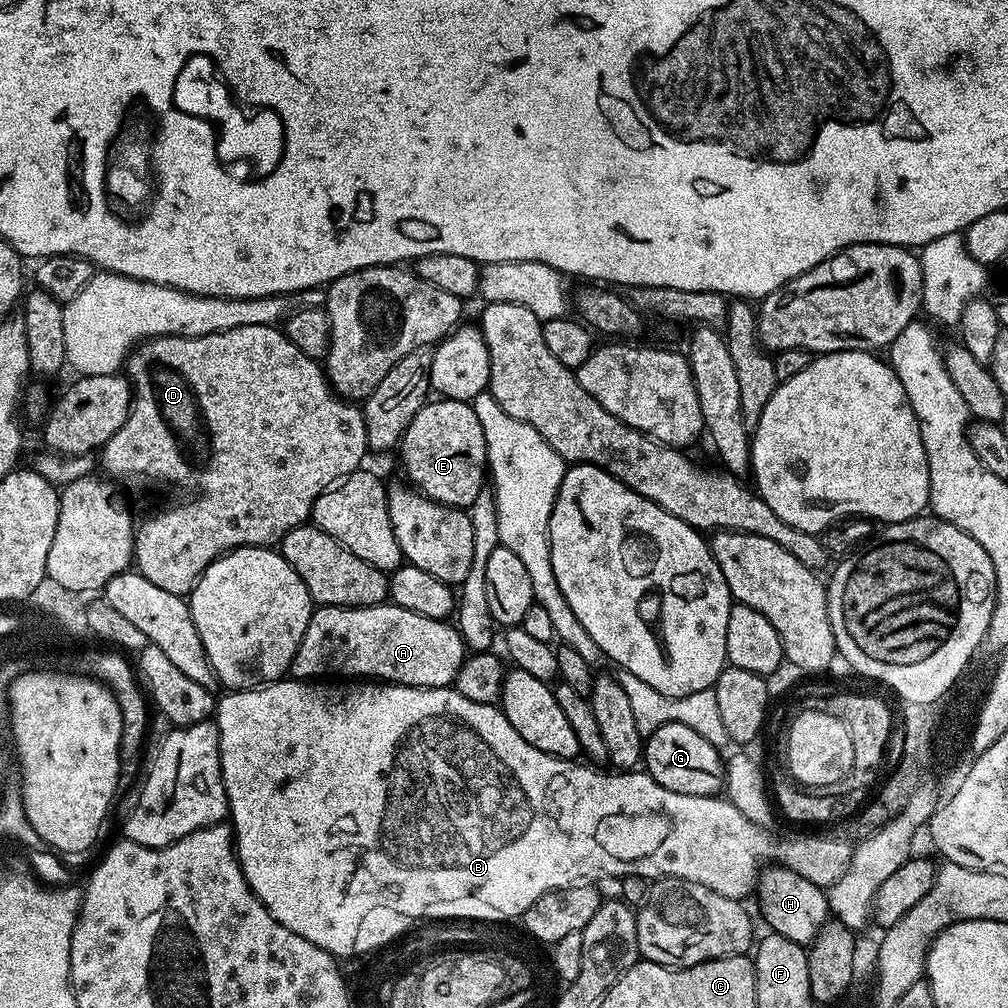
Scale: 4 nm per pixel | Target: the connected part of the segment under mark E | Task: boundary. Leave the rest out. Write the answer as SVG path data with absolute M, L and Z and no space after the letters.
M443 398L434 400L425 403L424 407L418 410L418 414L414 414L410 426L399 442L398 453L400 452L400 460L404 463L404 472L408 475L406 480L423 496L437 500L439 504L468 510L478 498L479 492L486 486L488 466L486 434L482 434L482 422L478 422L478 414L474 414L471 403Z

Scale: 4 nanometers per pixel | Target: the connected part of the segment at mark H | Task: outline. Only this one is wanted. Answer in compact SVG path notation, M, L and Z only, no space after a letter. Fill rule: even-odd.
M777 864L769 865L761 871L756 883L756 899L760 902L760 912L775 935L788 938L805 946L819 936L820 929L829 921L830 910L825 889L802 878L796 871Z

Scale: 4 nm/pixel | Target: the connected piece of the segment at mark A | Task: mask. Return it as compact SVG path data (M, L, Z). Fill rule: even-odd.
M385 602L374 607L346 608L321 605L313 611L292 659L291 675L315 681L328 673L365 678L404 687L447 688L466 659L462 636L443 620L418 616Z

